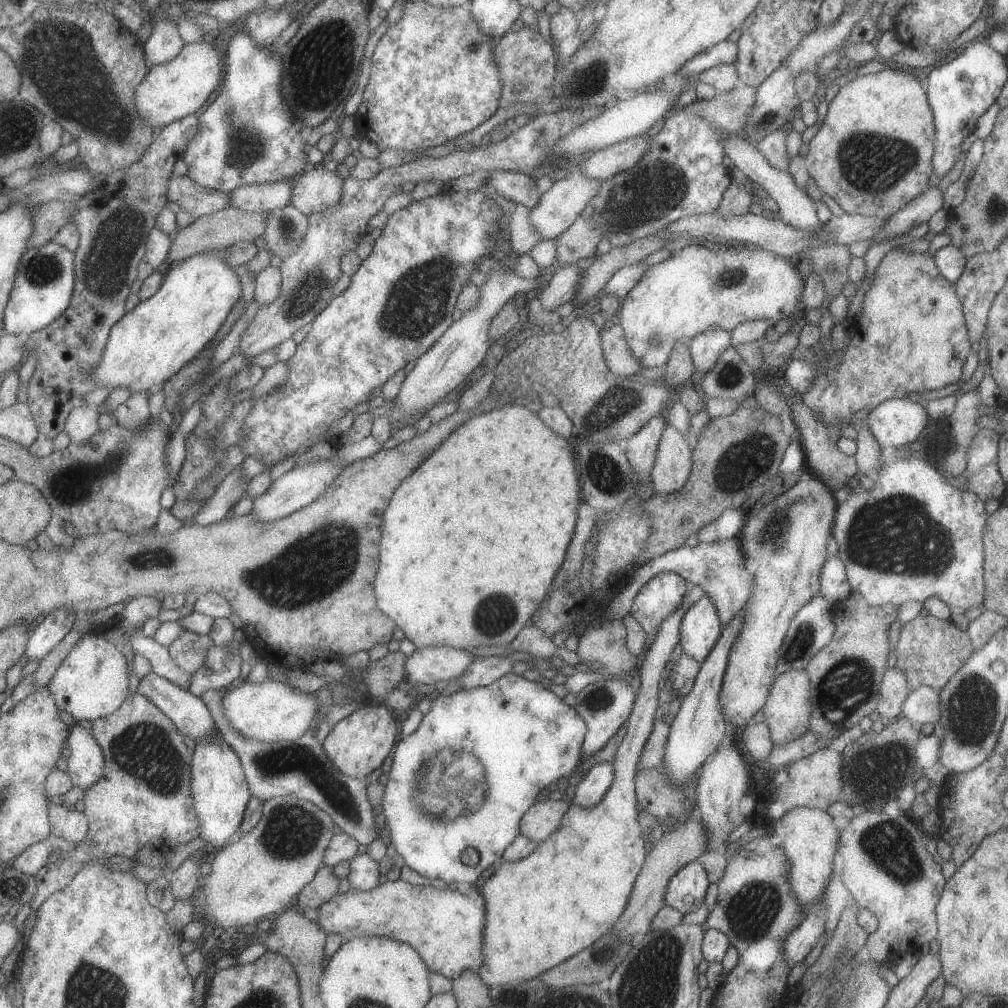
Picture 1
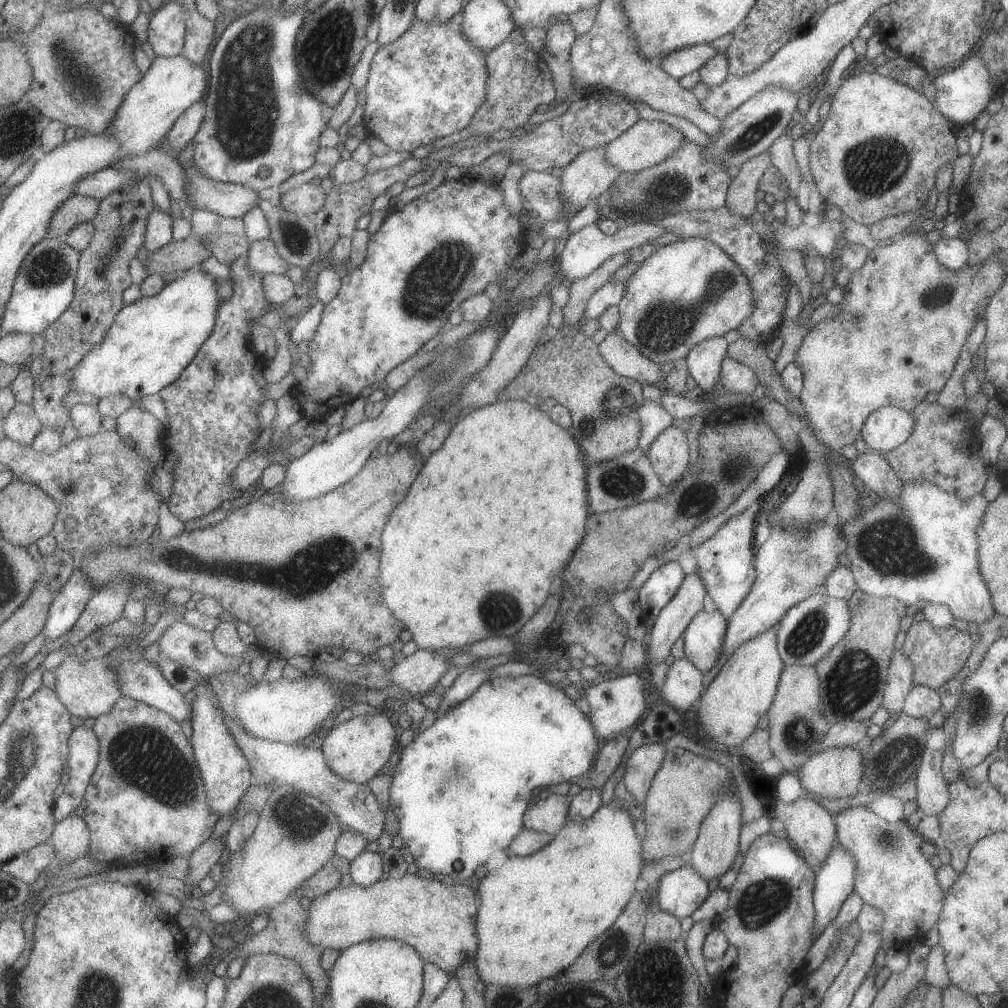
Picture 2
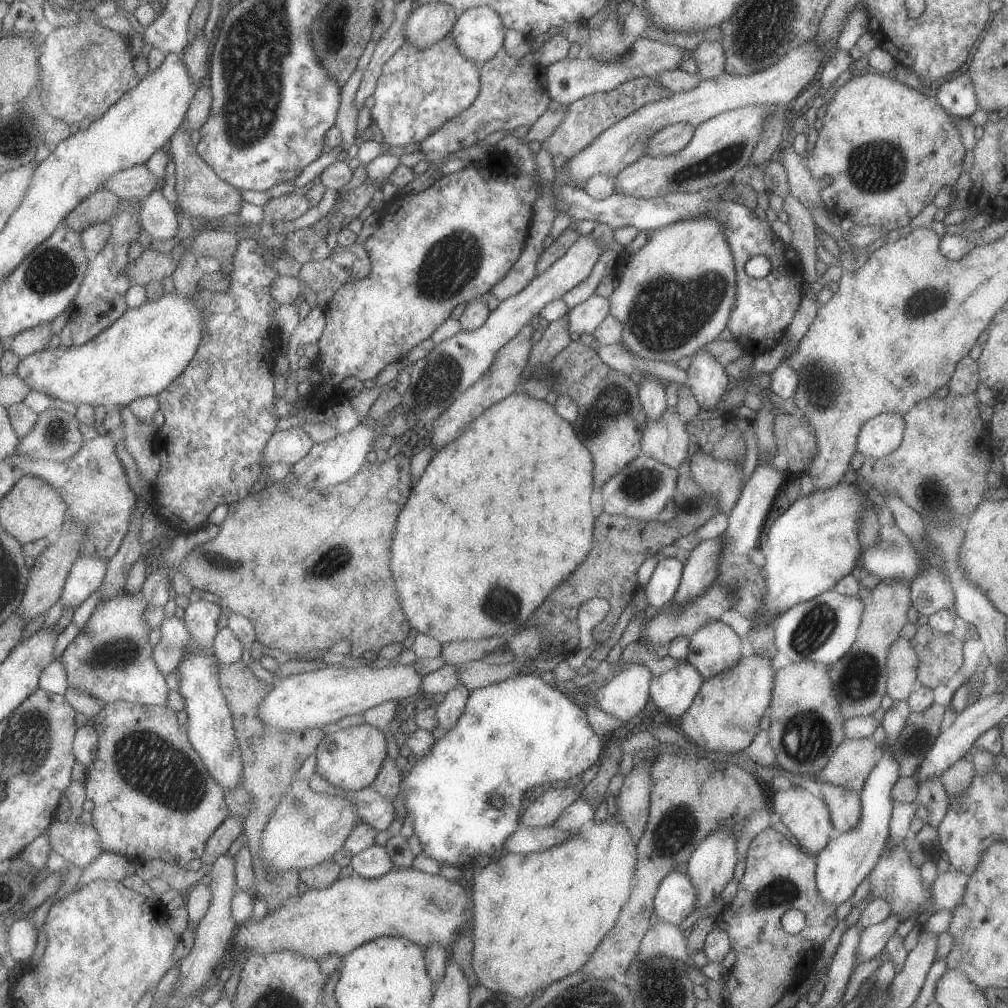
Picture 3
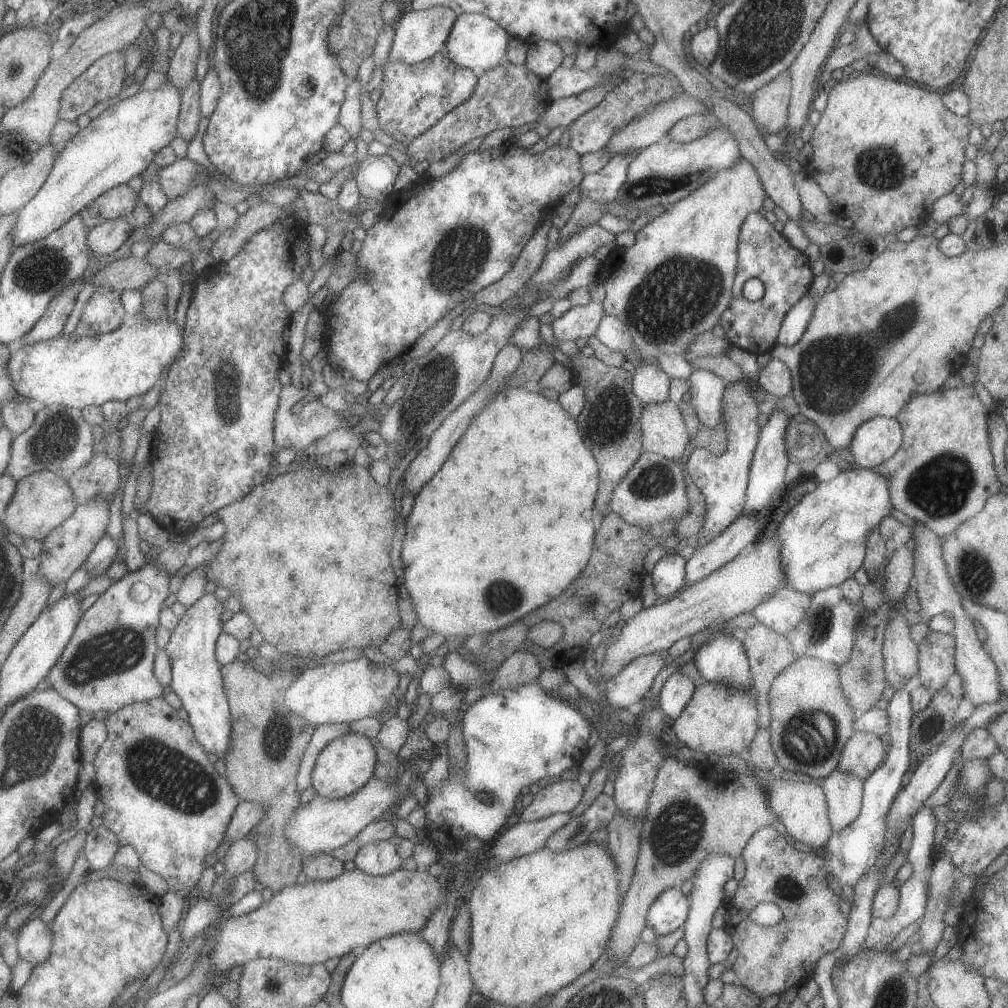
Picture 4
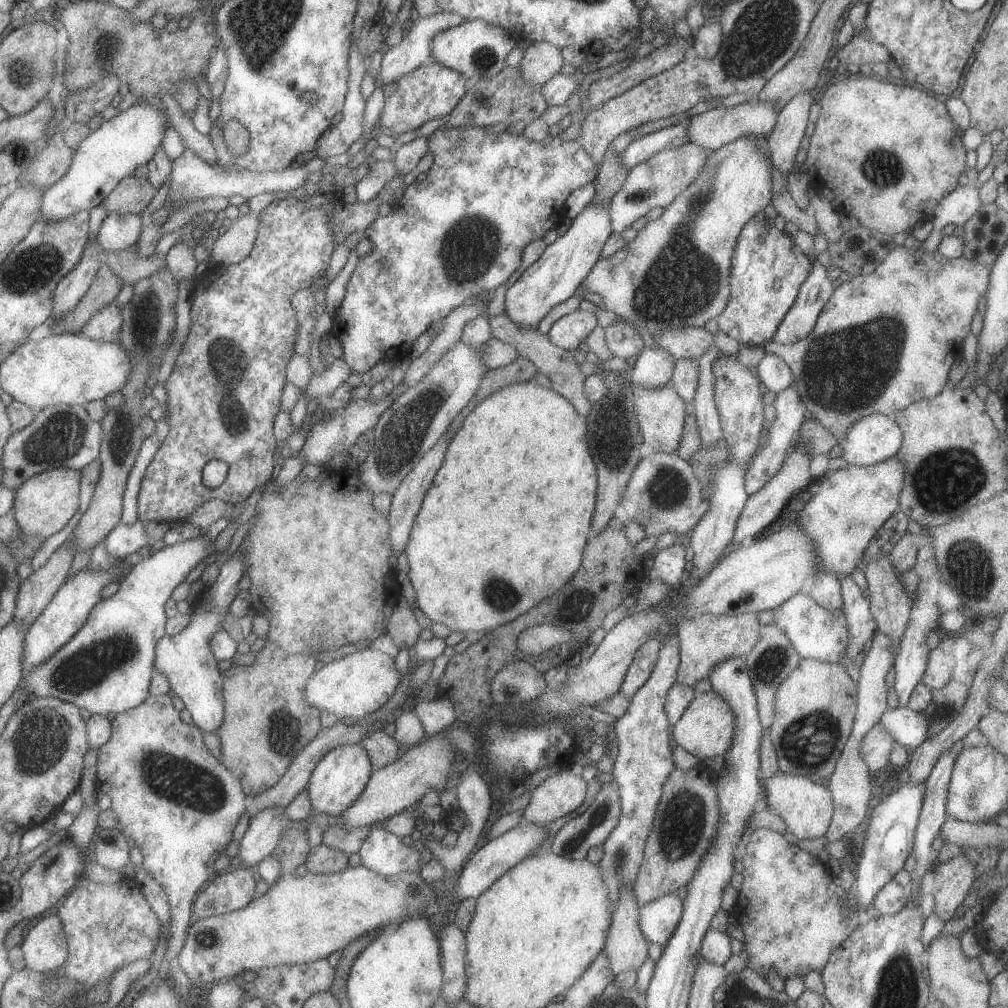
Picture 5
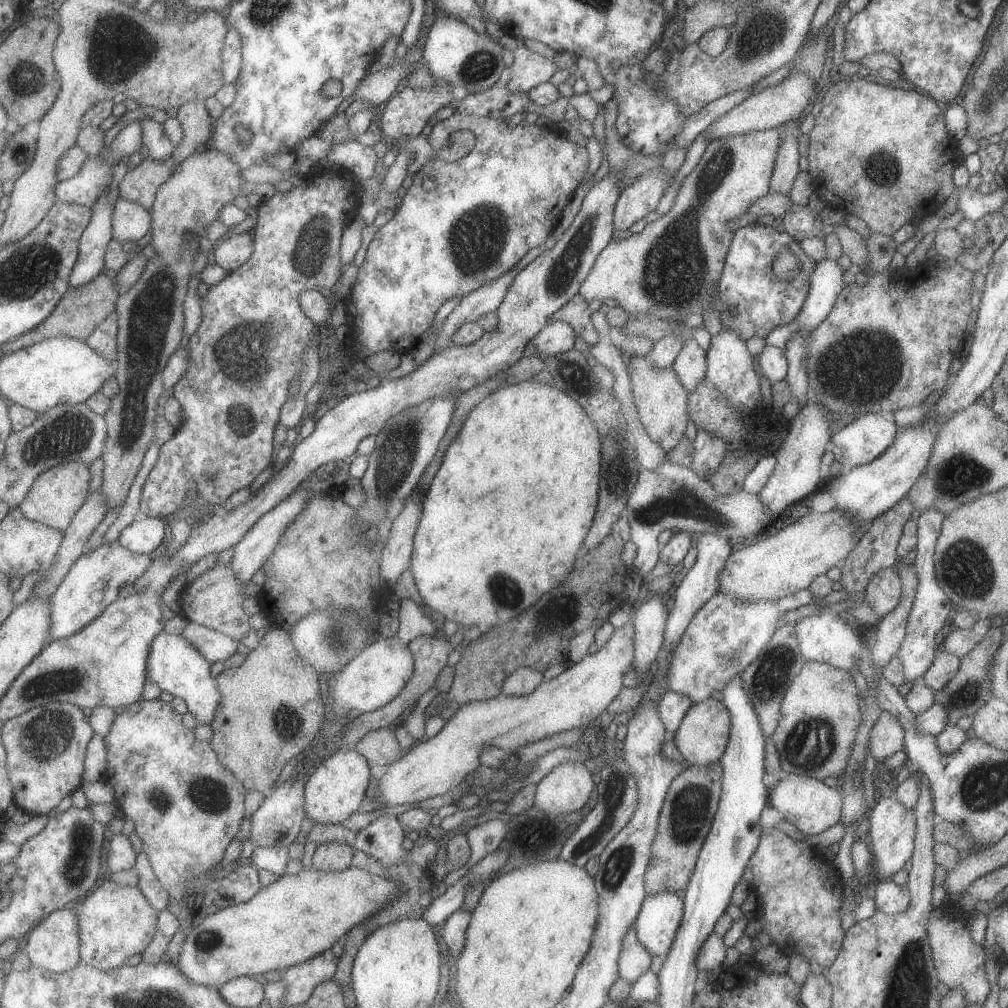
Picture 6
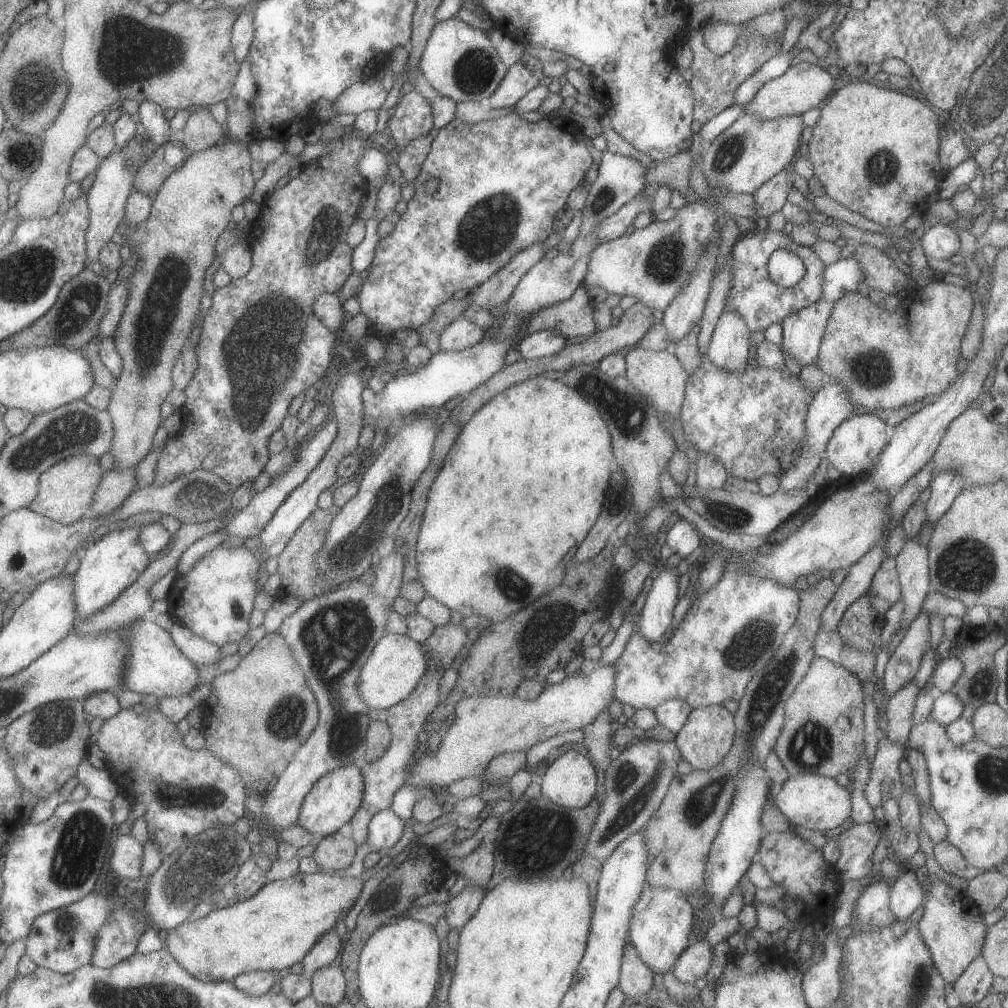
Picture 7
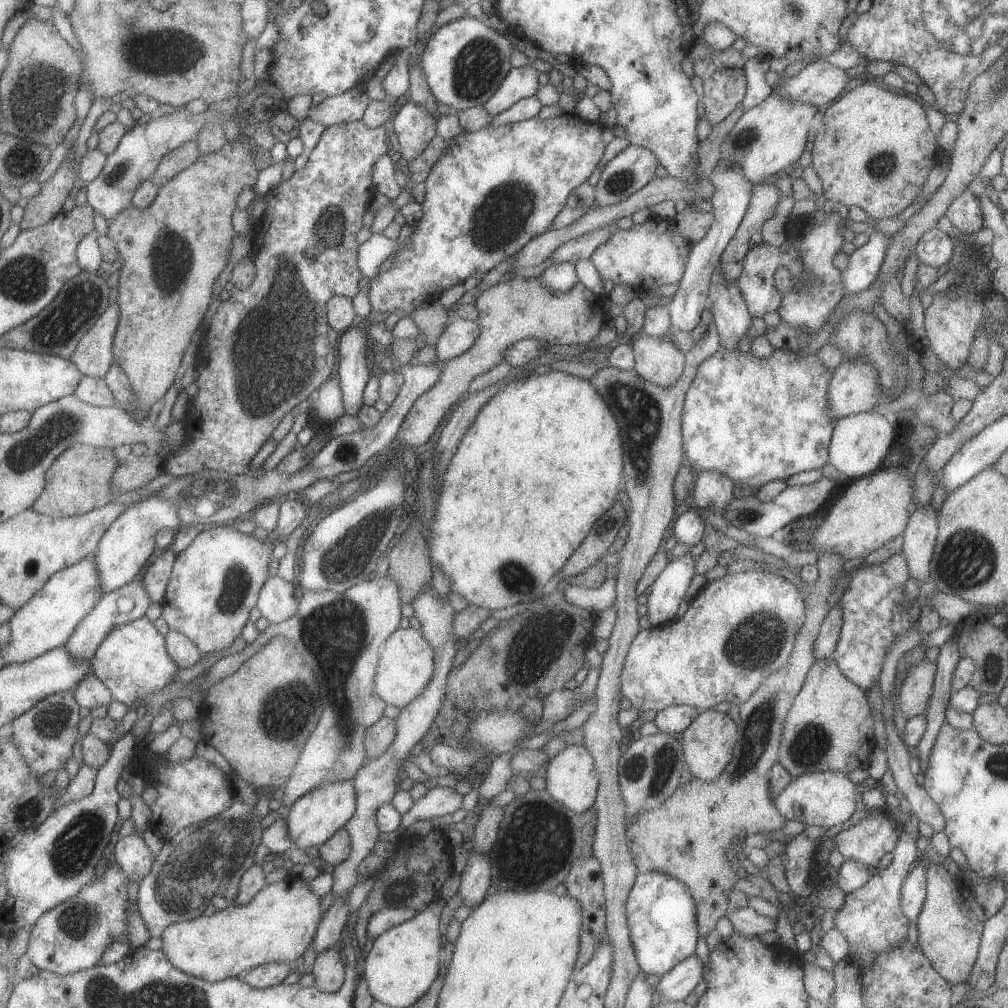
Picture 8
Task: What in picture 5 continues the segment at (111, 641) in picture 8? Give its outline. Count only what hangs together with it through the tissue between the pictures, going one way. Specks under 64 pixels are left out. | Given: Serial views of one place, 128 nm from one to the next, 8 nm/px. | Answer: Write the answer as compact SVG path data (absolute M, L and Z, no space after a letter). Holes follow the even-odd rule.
M243 546L221 568L217 582L209 588L209 601L205 607L194 608L192 620L186 629L175 636L167 635L157 649L157 668L164 672L191 712L195 724L205 733L217 733L227 724L226 678L220 670L220 660L212 649L212 640L225 630L227 615L232 602L240 594L240 580L247 574Z

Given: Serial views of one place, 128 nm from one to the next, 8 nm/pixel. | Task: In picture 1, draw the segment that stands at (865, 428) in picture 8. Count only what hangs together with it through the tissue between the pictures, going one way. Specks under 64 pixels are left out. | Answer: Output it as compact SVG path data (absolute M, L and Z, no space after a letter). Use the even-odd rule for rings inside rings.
M895 397L872 409L865 422L883 450L896 452L923 434L929 413L925 403Z

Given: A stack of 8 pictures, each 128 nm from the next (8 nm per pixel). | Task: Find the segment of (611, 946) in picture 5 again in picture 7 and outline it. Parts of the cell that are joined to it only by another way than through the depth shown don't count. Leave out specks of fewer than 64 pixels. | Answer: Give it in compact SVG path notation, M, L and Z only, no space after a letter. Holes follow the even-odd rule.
M632 943L628 944L623 952L619 987L632 1005L648 1001L646 994L653 987L654 975L655 972L642 962L636 947Z

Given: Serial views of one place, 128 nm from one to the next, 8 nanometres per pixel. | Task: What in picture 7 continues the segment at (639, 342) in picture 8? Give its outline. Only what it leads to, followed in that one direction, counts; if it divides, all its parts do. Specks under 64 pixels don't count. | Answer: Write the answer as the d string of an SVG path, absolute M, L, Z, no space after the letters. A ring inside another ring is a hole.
M642 346L632 348L630 352L625 356L627 362L626 378L628 382L640 392L644 394L646 399L649 401L650 409L651 406L656 408L656 414L660 416L660 422L662 427L672 434L676 445L682 449L687 443L684 438L684 430L682 430L682 420L680 420L680 408L685 398L685 388L687 378L689 377L688 372L682 368L680 360L676 358L674 352L670 351L656 351L646 350Z

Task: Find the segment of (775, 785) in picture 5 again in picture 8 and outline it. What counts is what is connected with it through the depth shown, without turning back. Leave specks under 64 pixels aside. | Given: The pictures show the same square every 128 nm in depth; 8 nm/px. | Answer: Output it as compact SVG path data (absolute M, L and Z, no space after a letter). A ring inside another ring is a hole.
M828 770L794 777L781 794L773 799L777 810L786 820L801 822L806 827L832 830L844 826L854 815L860 789L852 783L848 774Z

